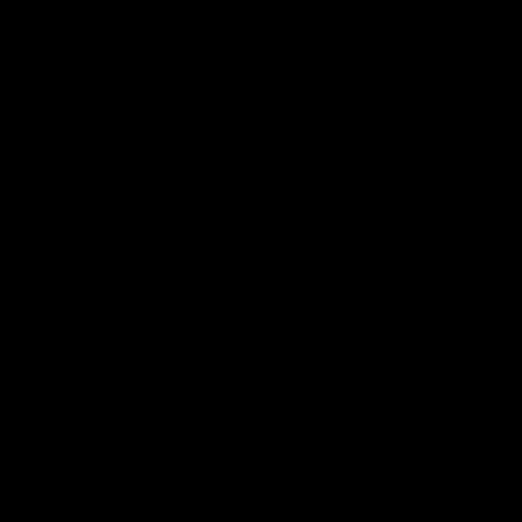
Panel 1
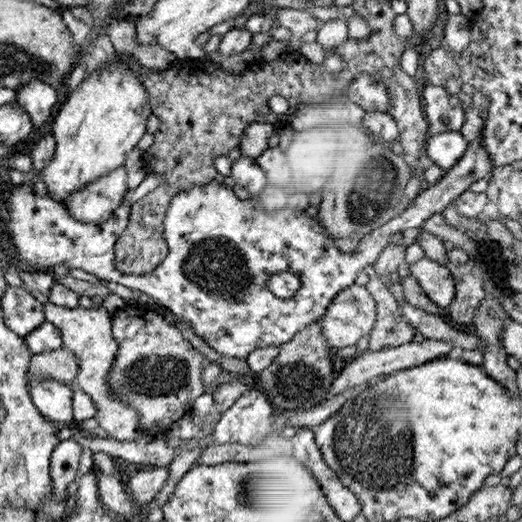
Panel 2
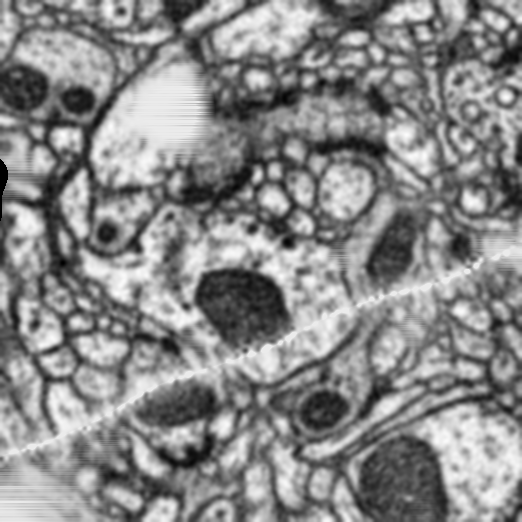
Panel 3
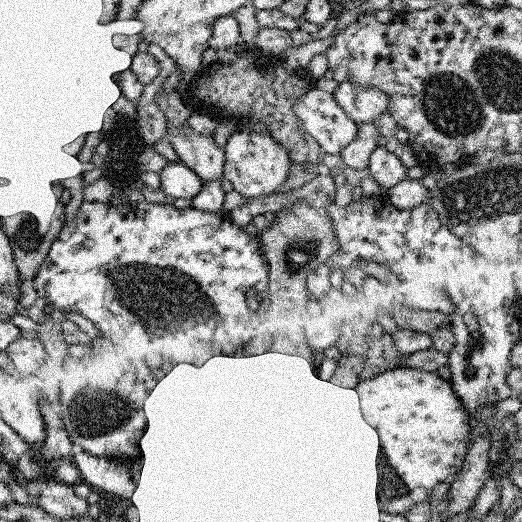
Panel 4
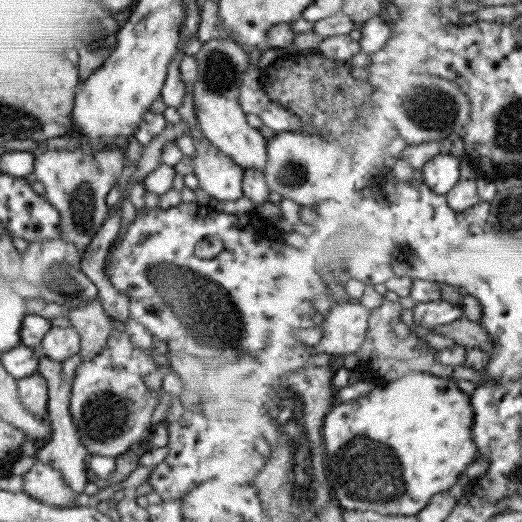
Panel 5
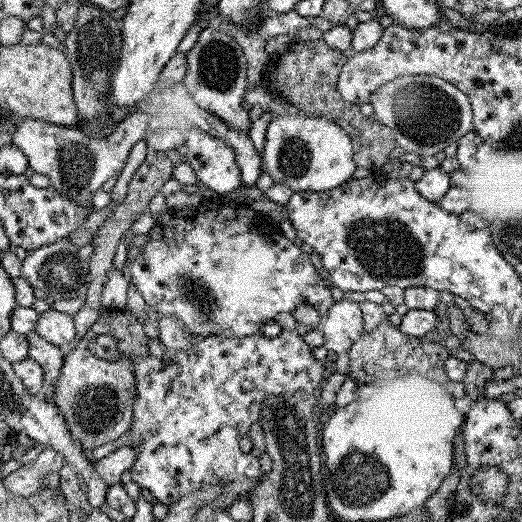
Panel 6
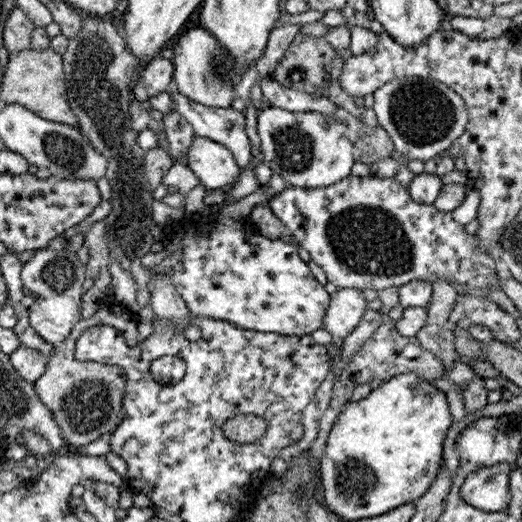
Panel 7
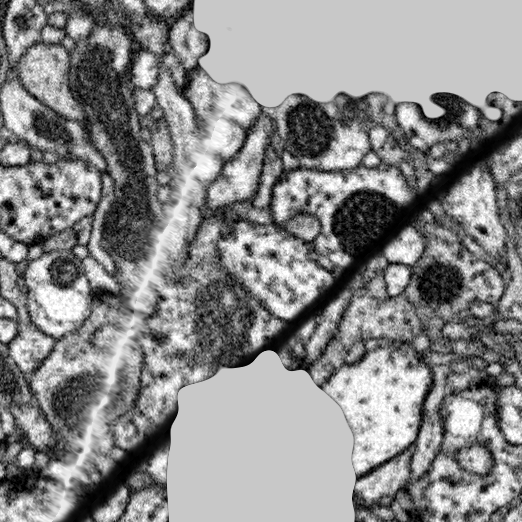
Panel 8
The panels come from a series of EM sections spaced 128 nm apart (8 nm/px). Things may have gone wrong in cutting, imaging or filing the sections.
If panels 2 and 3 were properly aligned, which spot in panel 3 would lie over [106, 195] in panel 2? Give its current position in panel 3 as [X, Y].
[137, 225]

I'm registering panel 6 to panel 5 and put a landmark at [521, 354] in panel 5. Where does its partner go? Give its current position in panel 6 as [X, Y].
[518, 360]

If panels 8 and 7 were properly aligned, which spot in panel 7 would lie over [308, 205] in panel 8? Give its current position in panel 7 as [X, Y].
[290, 217]

